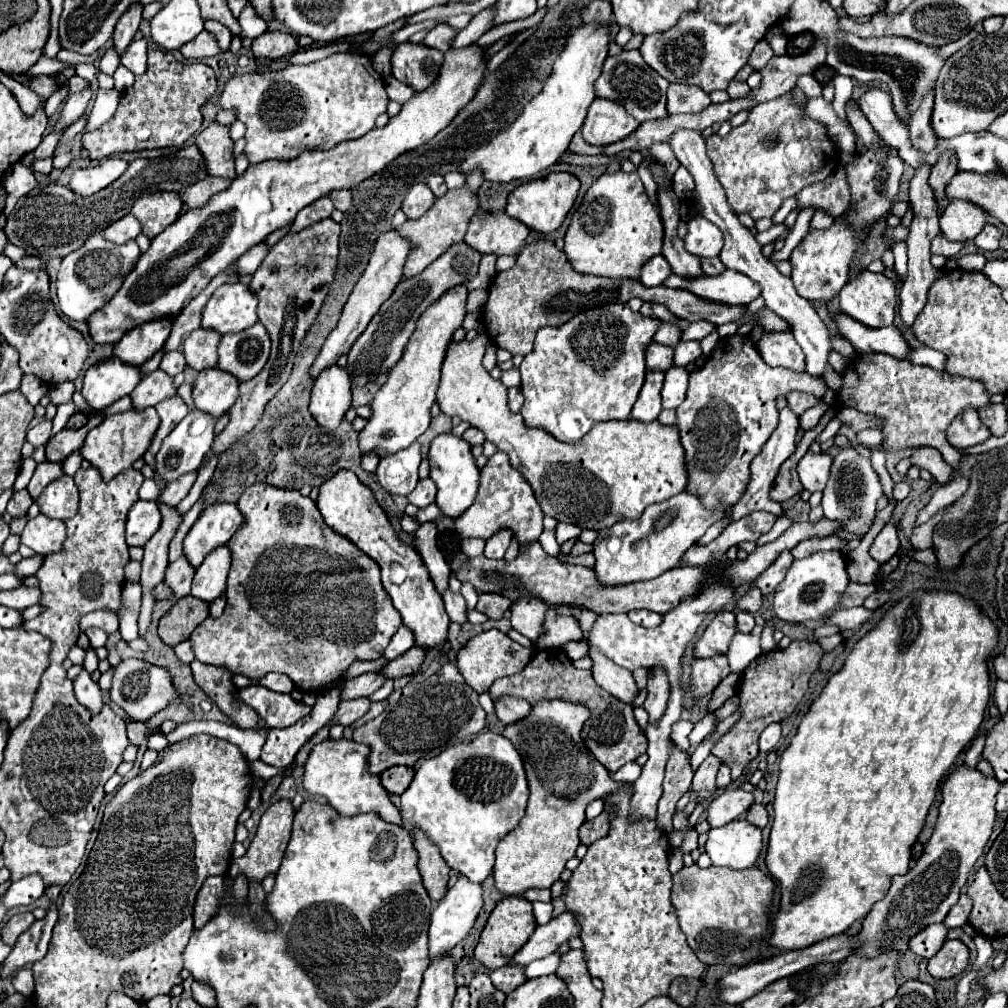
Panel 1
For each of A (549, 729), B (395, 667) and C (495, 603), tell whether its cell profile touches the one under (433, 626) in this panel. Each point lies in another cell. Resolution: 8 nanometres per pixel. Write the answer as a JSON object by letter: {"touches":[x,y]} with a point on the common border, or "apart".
{"A":"apart","B":{"touches":[422,646]},"C":"apart"}

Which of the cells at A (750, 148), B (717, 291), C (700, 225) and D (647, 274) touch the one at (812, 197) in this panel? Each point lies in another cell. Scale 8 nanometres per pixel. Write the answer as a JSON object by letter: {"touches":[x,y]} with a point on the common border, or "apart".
{"A":{"touches":[817,182]},"B":"apart","C":"apart","D":"apart"}

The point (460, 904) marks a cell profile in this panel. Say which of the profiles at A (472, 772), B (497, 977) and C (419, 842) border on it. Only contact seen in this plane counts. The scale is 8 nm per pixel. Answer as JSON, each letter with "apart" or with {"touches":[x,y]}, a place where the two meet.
{"A":{"touches":[469,879]},"B":"apart","C":{"touches":[441,897]}}

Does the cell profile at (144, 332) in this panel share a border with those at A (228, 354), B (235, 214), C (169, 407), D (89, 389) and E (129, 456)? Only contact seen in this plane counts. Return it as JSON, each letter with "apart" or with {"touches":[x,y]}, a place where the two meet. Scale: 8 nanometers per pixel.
{"A":"apart","B":{"touches":[142,323]},"C":"apart","D":{"touches":[125,363]},"E":"apart"}

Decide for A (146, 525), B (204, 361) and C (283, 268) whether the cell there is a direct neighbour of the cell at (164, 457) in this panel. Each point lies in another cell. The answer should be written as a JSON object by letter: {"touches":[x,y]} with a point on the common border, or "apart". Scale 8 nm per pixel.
{"A":"apart","B":"apart","C":{"touches":[209,449]}}

